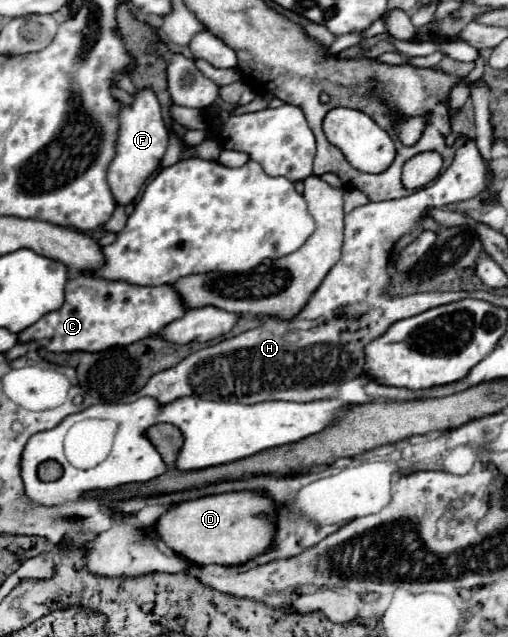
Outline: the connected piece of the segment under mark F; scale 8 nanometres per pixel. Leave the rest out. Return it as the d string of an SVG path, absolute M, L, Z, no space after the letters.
M141 88L137 94L133 94L131 104L121 106L117 120L119 120L117 146L115 146L115 158L107 168L107 182L115 202L119 206L129 206L139 196L147 178L161 164L161 158L165 156L167 150L169 132L161 118L159 100L151 88Z

